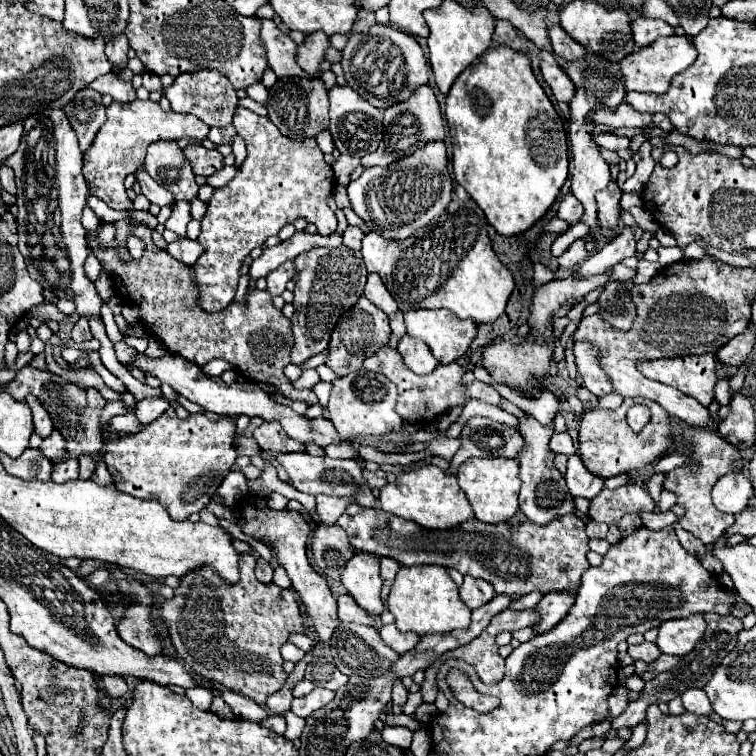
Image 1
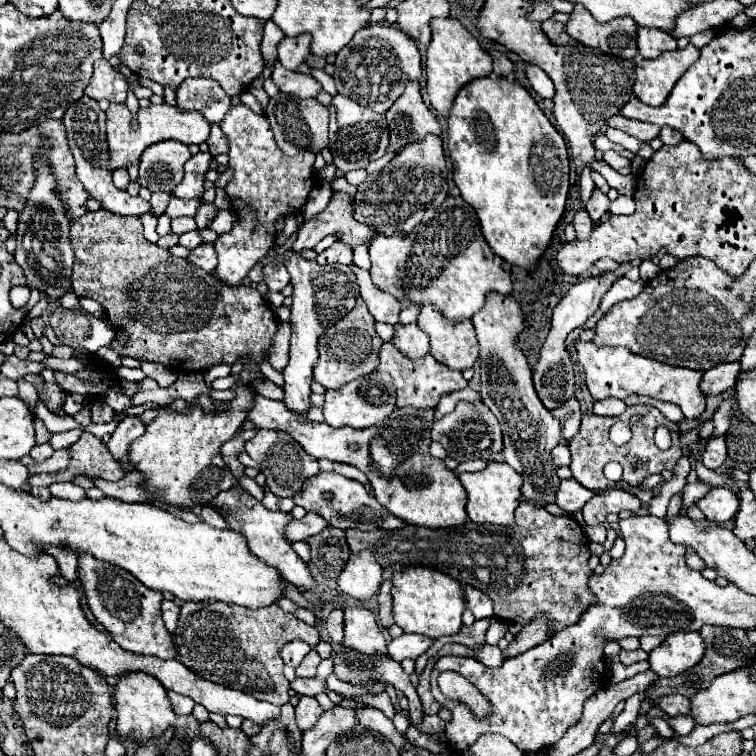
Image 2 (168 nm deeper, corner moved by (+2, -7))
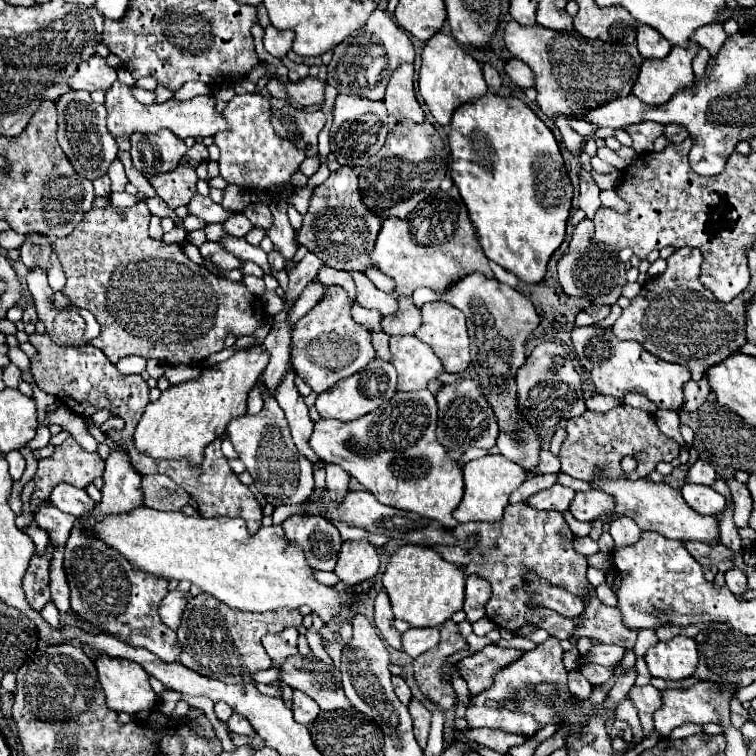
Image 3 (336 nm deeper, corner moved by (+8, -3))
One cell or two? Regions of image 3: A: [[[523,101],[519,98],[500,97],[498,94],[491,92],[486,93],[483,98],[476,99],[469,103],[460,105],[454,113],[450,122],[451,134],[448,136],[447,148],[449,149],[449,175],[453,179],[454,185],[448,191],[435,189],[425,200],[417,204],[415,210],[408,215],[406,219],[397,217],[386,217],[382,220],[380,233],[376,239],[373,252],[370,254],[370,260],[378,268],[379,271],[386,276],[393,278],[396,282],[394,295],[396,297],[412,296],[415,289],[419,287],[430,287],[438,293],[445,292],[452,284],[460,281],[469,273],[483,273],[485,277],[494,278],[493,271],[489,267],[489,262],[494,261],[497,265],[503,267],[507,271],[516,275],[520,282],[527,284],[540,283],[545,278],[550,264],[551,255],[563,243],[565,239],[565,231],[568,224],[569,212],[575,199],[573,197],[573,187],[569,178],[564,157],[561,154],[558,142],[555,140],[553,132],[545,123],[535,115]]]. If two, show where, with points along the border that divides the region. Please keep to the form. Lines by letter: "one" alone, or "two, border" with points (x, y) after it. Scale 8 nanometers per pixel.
A: two, border (454, 184), (466, 206), (468, 218), (472, 224), (476, 239), (489, 261)

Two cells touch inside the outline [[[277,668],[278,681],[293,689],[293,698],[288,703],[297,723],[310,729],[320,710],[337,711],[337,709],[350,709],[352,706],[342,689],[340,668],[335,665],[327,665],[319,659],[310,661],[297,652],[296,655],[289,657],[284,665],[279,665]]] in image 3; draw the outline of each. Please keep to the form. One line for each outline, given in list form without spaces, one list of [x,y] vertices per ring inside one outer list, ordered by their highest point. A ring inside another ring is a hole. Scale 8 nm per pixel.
[[[299,652],[279,665],[278,681],[311,697],[322,711],[350,709],[351,702],[343,692],[340,668],[323,661],[310,661]]]
[[[293,690],[292,697],[293,698],[288,703],[295,721],[310,729],[316,721],[318,713],[320,712],[317,702],[313,702],[311,697],[298,690]]]

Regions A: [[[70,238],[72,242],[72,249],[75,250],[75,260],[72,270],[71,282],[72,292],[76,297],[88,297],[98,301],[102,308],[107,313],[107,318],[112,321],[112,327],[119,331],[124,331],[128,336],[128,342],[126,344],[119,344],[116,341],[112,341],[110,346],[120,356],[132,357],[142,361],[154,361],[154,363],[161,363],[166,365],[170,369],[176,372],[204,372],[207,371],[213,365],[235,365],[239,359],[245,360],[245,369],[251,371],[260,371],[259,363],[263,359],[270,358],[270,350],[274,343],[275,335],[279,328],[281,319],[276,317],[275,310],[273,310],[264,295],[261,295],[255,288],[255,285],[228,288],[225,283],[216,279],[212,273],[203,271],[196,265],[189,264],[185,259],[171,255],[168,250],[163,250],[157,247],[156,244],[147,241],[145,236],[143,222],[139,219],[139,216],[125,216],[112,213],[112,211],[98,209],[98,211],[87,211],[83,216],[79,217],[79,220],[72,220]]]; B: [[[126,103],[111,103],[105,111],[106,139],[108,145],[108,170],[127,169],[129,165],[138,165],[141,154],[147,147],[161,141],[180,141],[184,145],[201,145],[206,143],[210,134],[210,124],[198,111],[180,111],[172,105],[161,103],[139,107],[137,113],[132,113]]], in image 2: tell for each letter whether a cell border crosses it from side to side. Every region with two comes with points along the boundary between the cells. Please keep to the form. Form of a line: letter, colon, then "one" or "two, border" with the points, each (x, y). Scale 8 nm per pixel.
A: one
B: one

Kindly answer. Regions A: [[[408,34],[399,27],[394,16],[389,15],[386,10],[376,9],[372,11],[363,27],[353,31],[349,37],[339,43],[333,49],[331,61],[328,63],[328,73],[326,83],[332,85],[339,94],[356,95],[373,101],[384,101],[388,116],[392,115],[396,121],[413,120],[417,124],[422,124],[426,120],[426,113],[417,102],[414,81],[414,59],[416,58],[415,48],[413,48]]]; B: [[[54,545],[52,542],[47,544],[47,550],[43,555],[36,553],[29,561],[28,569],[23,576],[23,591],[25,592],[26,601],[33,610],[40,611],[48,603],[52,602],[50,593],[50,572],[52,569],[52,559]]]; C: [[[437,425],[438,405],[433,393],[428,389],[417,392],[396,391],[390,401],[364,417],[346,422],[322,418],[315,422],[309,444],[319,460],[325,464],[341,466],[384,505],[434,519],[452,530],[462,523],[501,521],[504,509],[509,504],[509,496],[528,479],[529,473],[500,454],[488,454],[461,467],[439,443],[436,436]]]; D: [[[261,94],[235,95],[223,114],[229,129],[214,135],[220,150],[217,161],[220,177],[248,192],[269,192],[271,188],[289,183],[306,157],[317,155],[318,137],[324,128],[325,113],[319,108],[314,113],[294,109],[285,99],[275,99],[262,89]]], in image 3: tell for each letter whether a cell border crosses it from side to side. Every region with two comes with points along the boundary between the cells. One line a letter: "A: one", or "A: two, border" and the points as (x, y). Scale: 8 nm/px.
A: two, border (412, 63), (402, 63), (387, 78), (382, 100)
B: one
C: two, border (462, 467), (463, 494), (458, 505), (452, 511), (452, 517), (458, 523)
D: two, border (259, 94), (262, 94), (270, 104), (270, 119), (275, 133), (293, 142), (306, 156)

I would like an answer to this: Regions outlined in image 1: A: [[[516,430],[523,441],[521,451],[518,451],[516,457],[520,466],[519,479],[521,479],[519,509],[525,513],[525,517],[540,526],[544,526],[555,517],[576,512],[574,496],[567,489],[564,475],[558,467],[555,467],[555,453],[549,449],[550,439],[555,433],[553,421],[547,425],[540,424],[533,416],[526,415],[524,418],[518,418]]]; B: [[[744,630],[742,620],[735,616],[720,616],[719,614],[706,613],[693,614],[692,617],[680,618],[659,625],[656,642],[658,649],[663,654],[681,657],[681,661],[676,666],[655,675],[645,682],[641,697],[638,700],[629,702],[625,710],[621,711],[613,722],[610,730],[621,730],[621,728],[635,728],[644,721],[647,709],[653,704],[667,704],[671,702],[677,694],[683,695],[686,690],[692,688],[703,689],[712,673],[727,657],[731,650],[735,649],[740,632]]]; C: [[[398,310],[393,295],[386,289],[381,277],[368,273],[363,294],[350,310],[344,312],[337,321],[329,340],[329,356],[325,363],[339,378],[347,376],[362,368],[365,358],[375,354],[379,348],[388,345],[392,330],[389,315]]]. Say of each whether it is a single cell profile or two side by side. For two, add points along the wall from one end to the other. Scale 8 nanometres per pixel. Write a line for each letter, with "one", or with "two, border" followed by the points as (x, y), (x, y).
A: one
B: two, border (703, 615), (705, 629), (702, 636), (694, 647), (681, 657)
C: two, border (362, 296), (364, 295), (388, 315)

